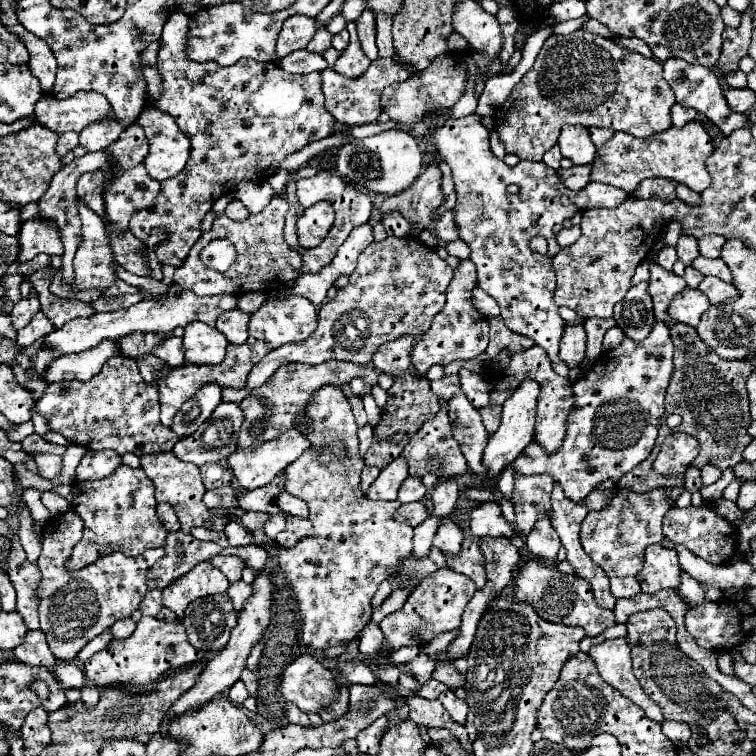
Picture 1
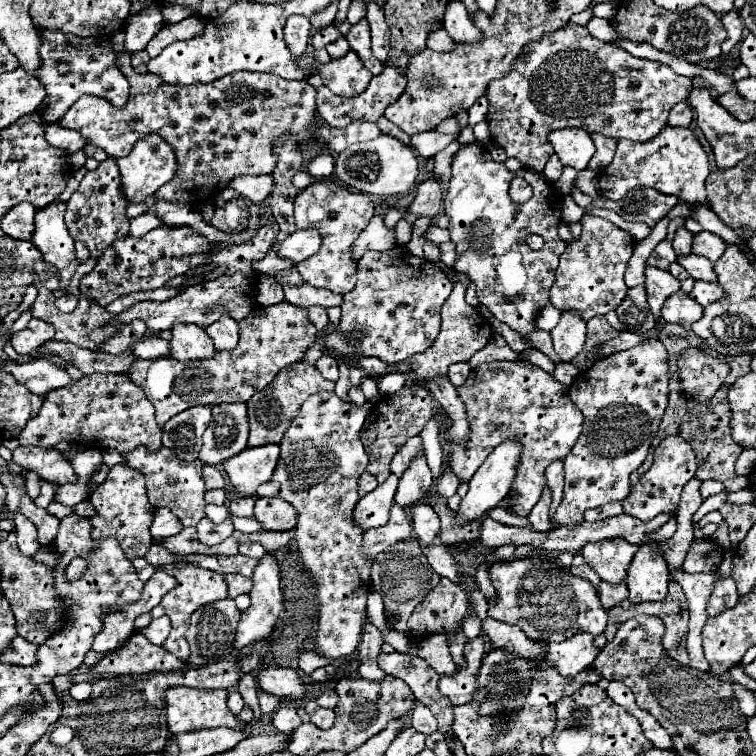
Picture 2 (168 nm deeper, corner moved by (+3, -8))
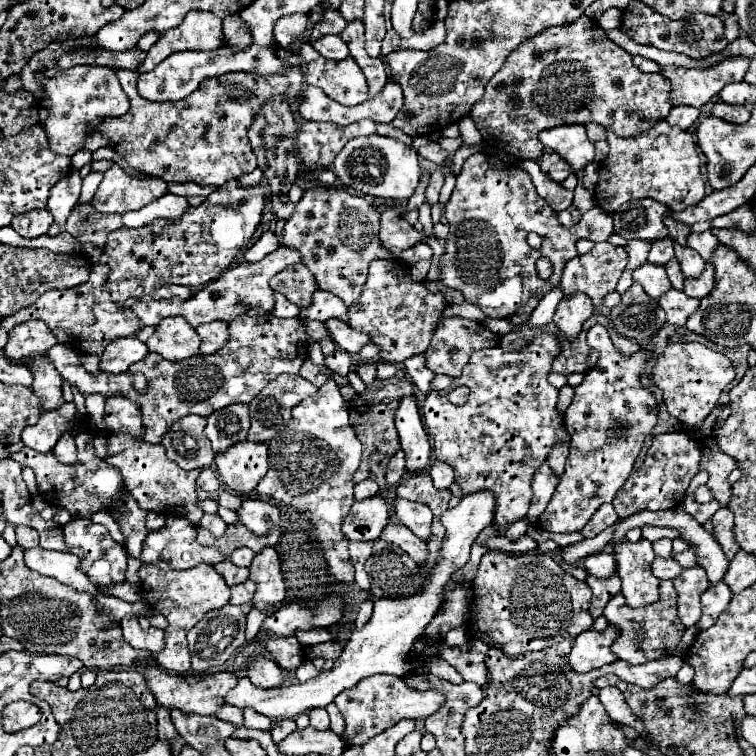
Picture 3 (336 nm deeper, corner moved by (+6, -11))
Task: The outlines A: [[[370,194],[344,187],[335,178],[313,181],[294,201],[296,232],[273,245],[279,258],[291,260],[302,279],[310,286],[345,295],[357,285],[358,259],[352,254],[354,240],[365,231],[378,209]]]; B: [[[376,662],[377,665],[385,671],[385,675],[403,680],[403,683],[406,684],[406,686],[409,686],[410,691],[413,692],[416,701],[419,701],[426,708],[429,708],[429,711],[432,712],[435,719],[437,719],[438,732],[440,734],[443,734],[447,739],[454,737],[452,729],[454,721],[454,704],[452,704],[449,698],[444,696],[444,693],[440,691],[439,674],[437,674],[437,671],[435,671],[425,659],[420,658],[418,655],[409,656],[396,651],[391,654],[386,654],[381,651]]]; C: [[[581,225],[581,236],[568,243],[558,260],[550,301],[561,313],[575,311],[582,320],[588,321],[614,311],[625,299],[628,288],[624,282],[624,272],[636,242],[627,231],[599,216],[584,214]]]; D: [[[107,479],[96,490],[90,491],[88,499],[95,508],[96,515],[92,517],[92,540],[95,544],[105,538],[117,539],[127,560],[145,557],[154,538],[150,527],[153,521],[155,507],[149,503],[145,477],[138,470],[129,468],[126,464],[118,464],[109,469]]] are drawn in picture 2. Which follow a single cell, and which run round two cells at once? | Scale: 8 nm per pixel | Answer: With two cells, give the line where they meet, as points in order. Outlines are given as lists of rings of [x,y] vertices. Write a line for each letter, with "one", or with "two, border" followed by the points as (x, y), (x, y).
A: two, border (296, 230), (313, 227), (320, 235), (320, 246), (312, 255), (295, 264)
B: one
C: one
D: one

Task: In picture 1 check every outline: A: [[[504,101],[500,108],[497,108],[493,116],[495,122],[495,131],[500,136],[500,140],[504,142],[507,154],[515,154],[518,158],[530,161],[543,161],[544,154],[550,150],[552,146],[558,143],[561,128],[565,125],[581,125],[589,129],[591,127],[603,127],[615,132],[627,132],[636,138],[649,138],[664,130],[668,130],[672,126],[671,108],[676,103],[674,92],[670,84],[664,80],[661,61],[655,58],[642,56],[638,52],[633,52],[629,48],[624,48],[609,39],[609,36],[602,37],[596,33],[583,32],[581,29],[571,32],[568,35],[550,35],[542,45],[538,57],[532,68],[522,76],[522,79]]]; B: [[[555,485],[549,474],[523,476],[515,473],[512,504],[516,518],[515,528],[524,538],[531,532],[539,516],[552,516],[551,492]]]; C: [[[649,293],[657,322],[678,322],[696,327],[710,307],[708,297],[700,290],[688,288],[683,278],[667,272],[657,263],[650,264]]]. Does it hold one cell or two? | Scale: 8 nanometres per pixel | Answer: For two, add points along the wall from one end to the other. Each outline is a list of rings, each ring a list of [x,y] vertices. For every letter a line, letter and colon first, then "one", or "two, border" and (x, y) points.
A: one
B: one
C: two, border (686, 287), (671, 300), (667, 307), (667, 313), (671, 320)

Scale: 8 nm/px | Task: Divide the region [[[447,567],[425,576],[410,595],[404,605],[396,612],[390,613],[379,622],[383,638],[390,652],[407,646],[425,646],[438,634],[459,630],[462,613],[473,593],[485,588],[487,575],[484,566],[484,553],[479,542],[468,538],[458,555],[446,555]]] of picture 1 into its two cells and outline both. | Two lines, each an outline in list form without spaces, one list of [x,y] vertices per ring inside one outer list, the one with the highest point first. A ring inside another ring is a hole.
[[[468,538],[458,555],[446,555],[447,567],[459,574],[469,576],[477,590],[485,588],[487,575],[484,566],[484,553],[479,542]]]
[[[448,567],[425,576],[412,589],[402,607],[379,622],[390,652],[397,651],[402,646],[421,648],[438,634],[459,630],[465,606],[476,592],[476,585],[469,576],[459,574]]]

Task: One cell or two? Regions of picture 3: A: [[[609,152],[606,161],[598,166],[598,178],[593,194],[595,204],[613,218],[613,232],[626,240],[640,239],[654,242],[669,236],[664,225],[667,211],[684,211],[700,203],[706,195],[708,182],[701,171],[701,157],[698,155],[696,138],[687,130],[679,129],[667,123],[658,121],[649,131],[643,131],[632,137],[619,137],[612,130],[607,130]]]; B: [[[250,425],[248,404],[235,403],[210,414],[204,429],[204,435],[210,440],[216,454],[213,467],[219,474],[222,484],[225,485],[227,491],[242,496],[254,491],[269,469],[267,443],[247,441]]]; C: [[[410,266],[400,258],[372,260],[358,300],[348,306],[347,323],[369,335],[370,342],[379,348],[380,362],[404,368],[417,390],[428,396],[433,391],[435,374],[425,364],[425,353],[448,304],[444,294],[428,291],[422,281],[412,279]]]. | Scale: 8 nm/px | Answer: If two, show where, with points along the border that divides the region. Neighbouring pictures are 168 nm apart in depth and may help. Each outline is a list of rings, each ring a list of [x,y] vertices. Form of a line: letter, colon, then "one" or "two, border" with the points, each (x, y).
A: two, border (669, 209), (662, 202), (654, 198), (640, 197), (631, 198), (624, 202), (611, 214)
B: two, border (246, 440), (236, 442), (226, 451), (216, 455)
C: two, border (424, 354), (420, 353), (410, 356), (402, 366)

